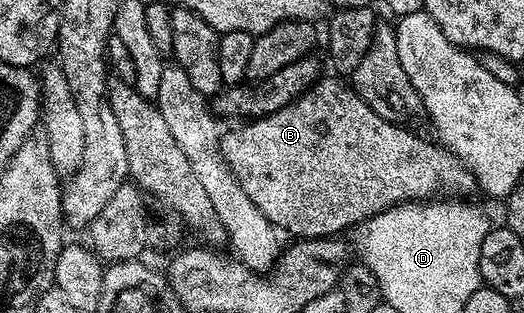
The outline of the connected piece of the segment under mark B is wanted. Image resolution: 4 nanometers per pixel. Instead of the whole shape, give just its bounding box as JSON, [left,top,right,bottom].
[220,78,478,239]

